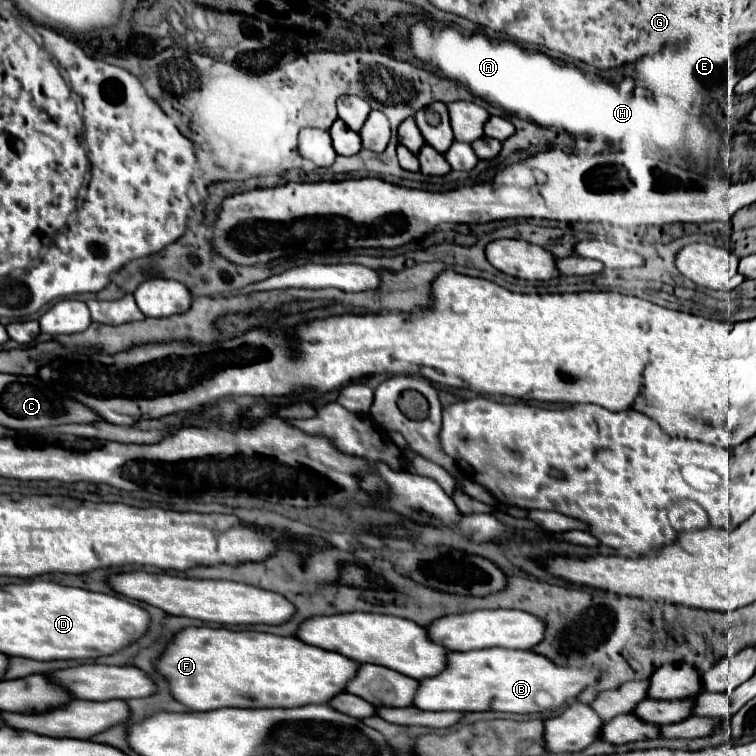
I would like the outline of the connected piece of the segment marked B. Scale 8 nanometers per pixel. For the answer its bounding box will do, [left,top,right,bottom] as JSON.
[414,648,598,714]

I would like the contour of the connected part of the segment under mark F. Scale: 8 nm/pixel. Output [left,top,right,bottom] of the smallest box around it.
[156,626,358,712]

